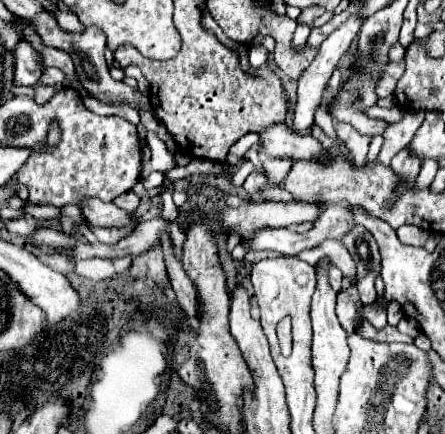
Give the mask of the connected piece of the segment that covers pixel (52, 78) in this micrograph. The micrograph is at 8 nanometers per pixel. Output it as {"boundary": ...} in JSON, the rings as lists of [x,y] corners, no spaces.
{"boundary":[[[49,67],[43,71],[42,76],[38,80],[38,85],[55,85],[62,83],[65,79],[65,74],[56,67]]]}

